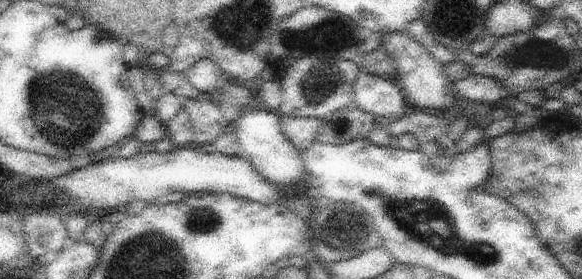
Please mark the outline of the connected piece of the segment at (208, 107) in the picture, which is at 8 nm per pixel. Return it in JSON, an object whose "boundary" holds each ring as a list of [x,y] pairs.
{"boundary":[[[204,93],[204,97],[196,101],[182,99],[182,109],[186,109],[188,119],[192,123],[192,133],[194,133],[192,145],[214,143],[230,125],[220,113],[220,107],[208,97],[208,93]]]}

